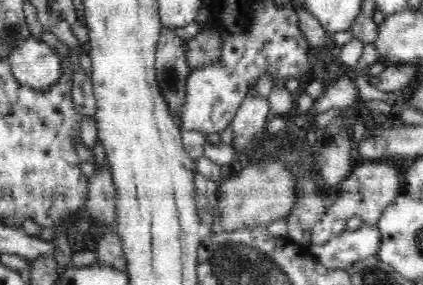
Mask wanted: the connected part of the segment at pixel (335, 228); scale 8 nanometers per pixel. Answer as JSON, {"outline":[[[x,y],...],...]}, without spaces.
{"outline":[[[385,160],[360,162],[340,182],[336,200],[329,202],[324,216],[313,226],[311,244],[322,245],[346,231],[346,222],[354,214],[359,216],[365,224],[377,226],[384,209],[402,194],[404,182],[402,174],[396,172],[394,166],[388,165]]]}

